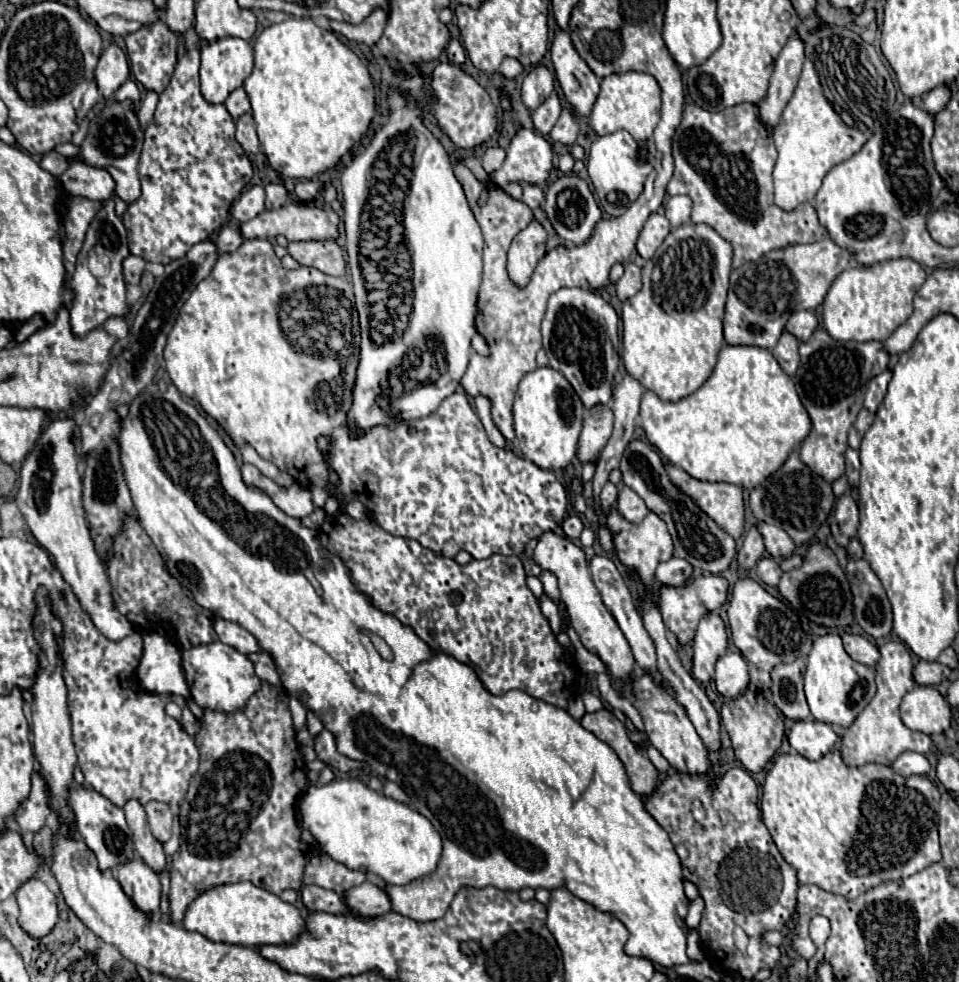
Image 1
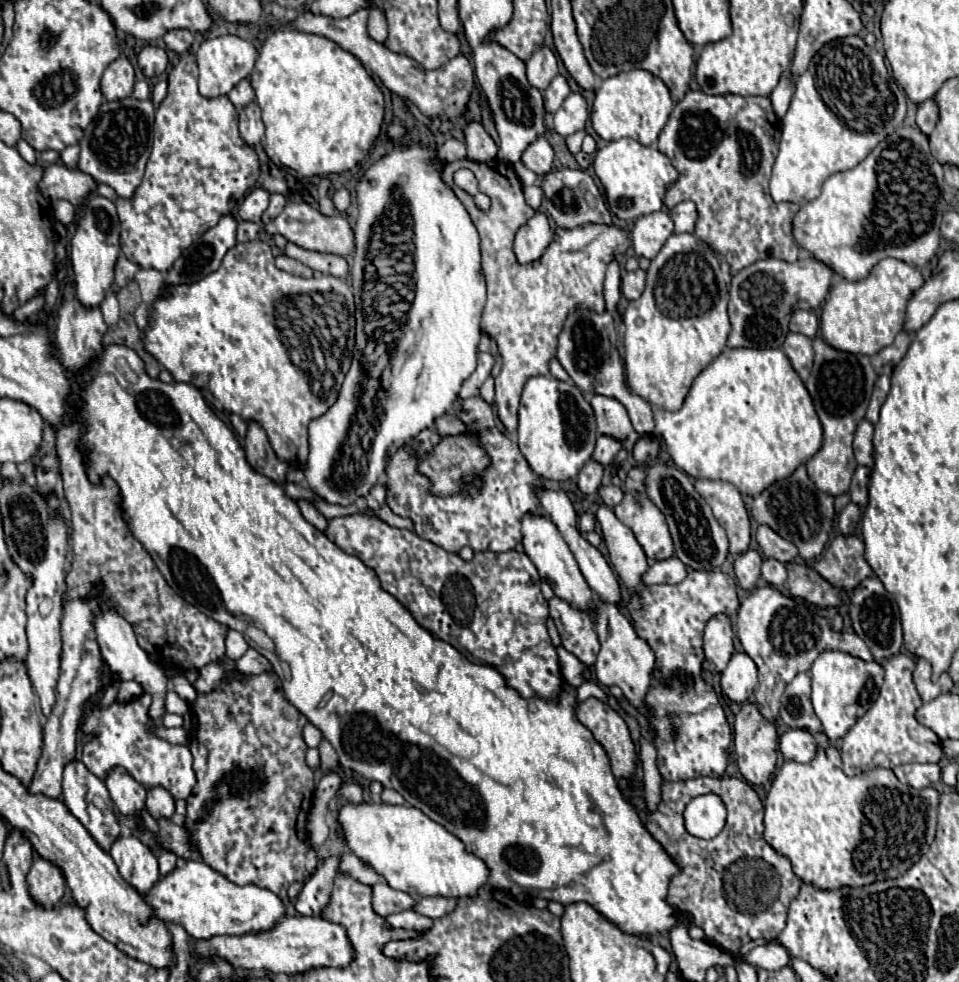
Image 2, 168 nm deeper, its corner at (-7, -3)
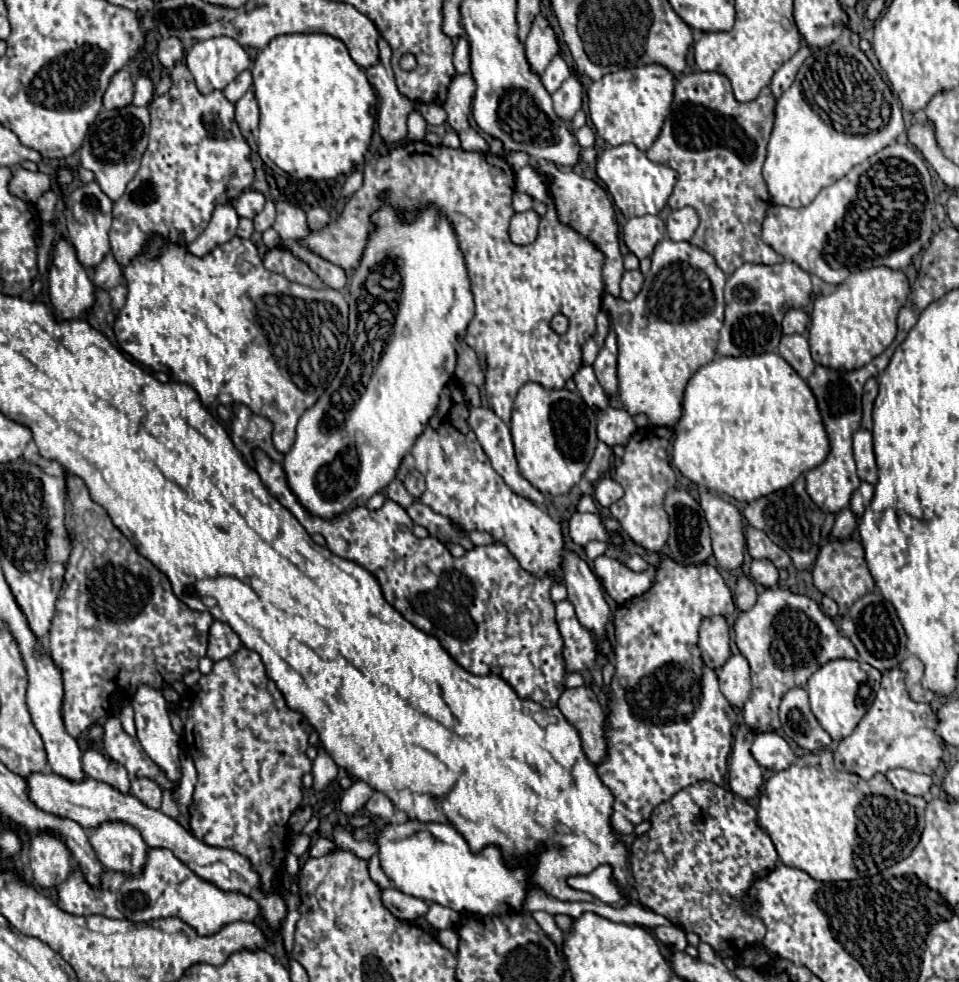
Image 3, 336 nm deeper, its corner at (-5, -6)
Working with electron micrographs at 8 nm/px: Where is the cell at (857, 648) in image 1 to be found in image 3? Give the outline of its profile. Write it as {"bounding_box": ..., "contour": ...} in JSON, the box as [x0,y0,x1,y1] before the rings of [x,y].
{"bounding_box":[734,588,860,732],"contour":[[[766,588],[758,596],[758,602],[752,606],[752,610],[740,612],[734,624],[734,640],[742,656],[750,662],[750,670],[752,670],[752,696],[744,706],[744,722],[754,732],[772,732],[780,728],[778,706],[782,696],[794,686],[806,686],[808,676],[816,672],[820,664],[826,664],[828,660],[836,660],[836,658],[860,660],[854,644],[846,636],[842,636],[839,629],[834,626],[832,618],[828,618],[814,600],[800,594],[792,594],[790,590],[784,588]]]}

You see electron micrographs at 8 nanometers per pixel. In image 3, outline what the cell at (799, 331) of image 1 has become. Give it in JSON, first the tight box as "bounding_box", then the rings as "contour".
{"bounding_box":[782,310,810,334],"contour":[[[790,310],[784,316],[782,330],[784,330],[784,334],[806,334],[808,322],[810,322],[810,318],[804,310]]]}

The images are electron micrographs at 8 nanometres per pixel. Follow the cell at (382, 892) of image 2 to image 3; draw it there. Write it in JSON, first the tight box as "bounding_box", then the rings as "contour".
{"bounding_box":[382,886,428,920],"contour":[[[390,886],[382,890],[382,904],[398,918],[398,920],[414,920],[416,916],[424,916],[428,912],[428,904],[420,898],[402,894],[398,888]]]}

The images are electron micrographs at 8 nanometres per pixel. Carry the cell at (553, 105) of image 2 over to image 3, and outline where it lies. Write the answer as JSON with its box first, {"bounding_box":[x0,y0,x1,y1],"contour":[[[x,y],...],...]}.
{"bounding_box":[540,56,570,94],"contour":[[[556,56],[556,58],[550,62],[550,66],[544,70],[544,74],[542,74],[540,78],[542,78],[544,88],[546,88],[550,94],[554,94],[568,76],[570,76],[568,64],[566,64],[560,56]]]}

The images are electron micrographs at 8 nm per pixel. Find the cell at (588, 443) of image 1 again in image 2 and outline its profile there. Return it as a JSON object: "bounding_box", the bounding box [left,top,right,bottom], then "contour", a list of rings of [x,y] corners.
{"bounding_box":[590,395,640,451],"contour":[[[594,395],[590,399],[590,405],[596,415],[598,433],[620,439],[624,443],[624,447],[628,451],[632,451],[632,447],[640,435],[634,431],[624,405],[620,401],[614,401],[612,397],[602,397],[602,395]]]}

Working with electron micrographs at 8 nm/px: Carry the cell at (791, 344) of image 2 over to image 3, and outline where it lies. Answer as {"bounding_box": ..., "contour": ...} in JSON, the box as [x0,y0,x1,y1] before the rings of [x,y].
{"bounding_box":[780,334,816,380],"contour":[[[792,334],[792,336],[782,336],[780,340],[780,356],[798,372],[800,378],[808,380],[808,376],[812,374],[812,368],[816,366],[812,356],[810,356],[810,346],[808,340],[800,334]]]}

